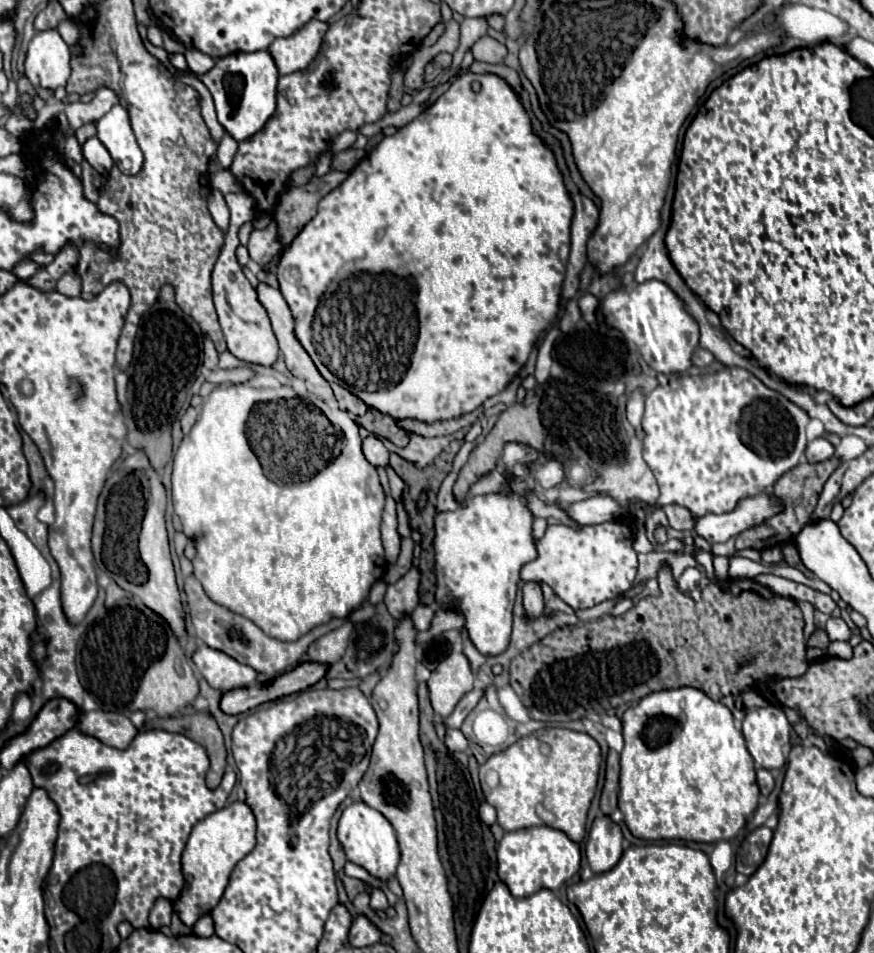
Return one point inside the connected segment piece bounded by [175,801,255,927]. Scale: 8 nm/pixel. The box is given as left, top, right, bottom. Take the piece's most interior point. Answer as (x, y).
(216, 844)

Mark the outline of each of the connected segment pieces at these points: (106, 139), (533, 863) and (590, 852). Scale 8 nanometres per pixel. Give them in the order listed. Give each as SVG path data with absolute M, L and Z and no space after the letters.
M113 105L111 111L97 121L97 137L107 147L121 173L135 175L141 171L143 153L131 131L129 113L123 105Z
M529 827L505 833L497 847L499 879L509 887L513 897L529 897L539 889L557 891L567 879L579 871L581 851L575 841L571 841L563 831L551 827Z
M599 815L593 821L585 853L593 873L599 873L599 869L611 869L611 865L619 861L619 853L623 853L623 833L609 815Z

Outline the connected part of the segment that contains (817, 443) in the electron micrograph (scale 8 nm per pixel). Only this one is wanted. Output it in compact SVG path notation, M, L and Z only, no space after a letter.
M819 437L815 441L811 441L807 445L807 451L805 451L805 457L809 463L819 463L819 461L827 461L831 459L835 453L835 447L825 439L825 437Z

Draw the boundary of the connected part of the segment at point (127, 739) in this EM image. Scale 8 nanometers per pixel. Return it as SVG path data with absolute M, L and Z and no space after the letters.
M79 711L75 727L81 733L91 735L99 739L101 743L111 745L115 749L125 749L137 733L129 717L121 713L107 713L107 711L89 711L89 713Z

